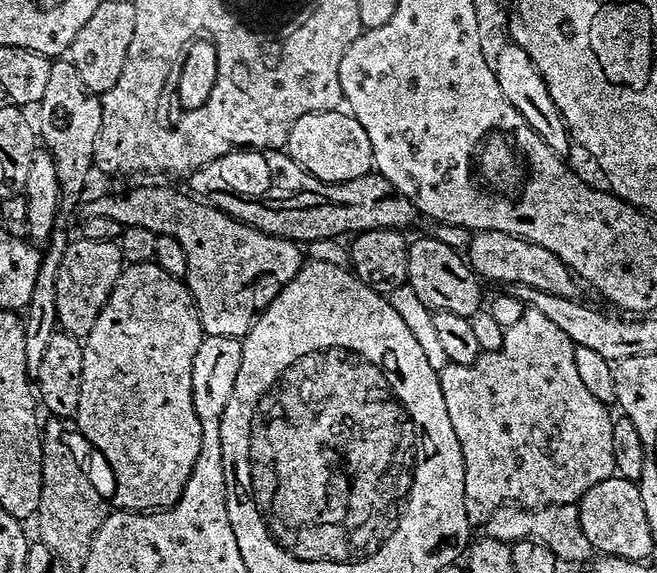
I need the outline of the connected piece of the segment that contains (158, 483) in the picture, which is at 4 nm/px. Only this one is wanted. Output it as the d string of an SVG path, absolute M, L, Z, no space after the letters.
M154 262L148 264L128 264L116 276L104 305L95 312L87 325L88 333L78 348L78 387L76 392L76 424L80 432L104 455L106 463L112 467L116 475L116 484L124 492L137 492L140 496L148 496L151 492L160 492L176 475L181 475L180 467L193 455L196 442L196 408L192 389L190 387L190 344L188 348L188 335L192 332L192 320L194 324L194 305L192 294L188 290L187 283L179 276L171 276L166 270L162 270Z

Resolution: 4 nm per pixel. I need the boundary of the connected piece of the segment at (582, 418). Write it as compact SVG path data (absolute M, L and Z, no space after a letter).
M525 307L523 311L524 313L512 325L508 324L505 327L500 348L495 351L481 351L471 362L445 363L445 368L439 369L438 372L444 409L450 418L450 426L458 438L460 447L462 508L467 515L469 512L472 516L483 517L489 506L498 506L503 502L511 502L516 506L568 506L579 501L580 495L590 486L613 475L616 466L612 453L613 417L608 416L607 410L604 409L605 401L590 394L582 380L578 378L578 372L574 370L572 361L572 348L566 334L562 334L562 330L558 330L558 326L554 326L554 322L546 318L546 314L538 314L538 310L529 307Z

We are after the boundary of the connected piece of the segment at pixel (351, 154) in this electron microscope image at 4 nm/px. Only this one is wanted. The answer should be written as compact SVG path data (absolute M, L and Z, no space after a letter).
M316 108L313 112L304 112L292 120L288 128L288 145L286 151L298 166L302 166L310 174L320 176L323 180L343 178L353 170L359 169L363 160L369 159L368 139L357 120L352 119L347 111L335 112L332 108Z

